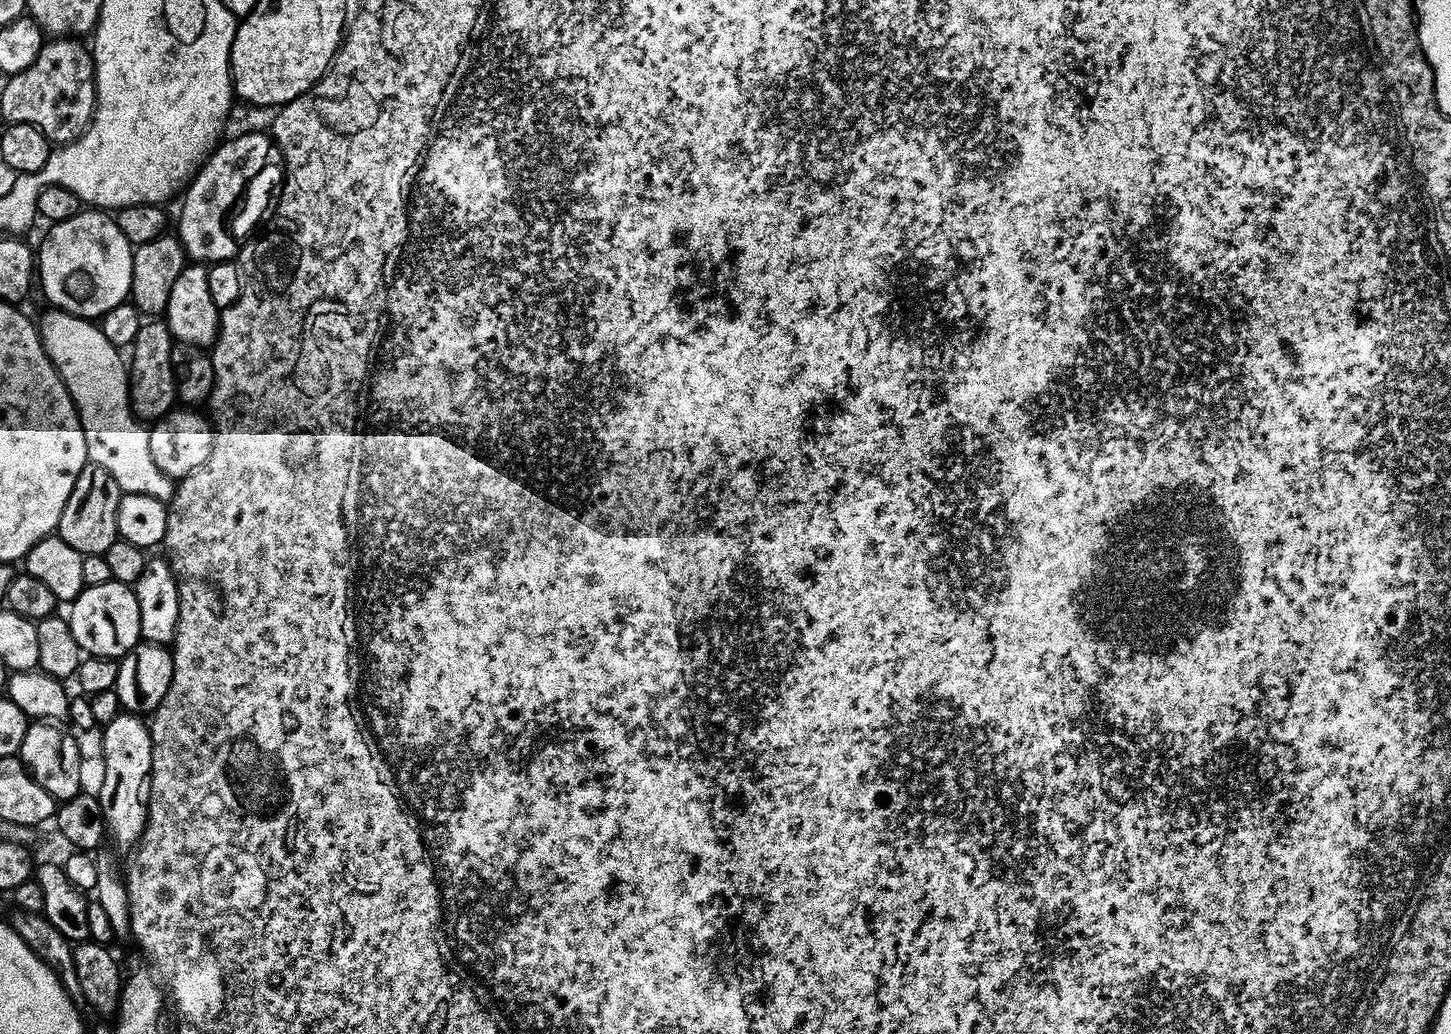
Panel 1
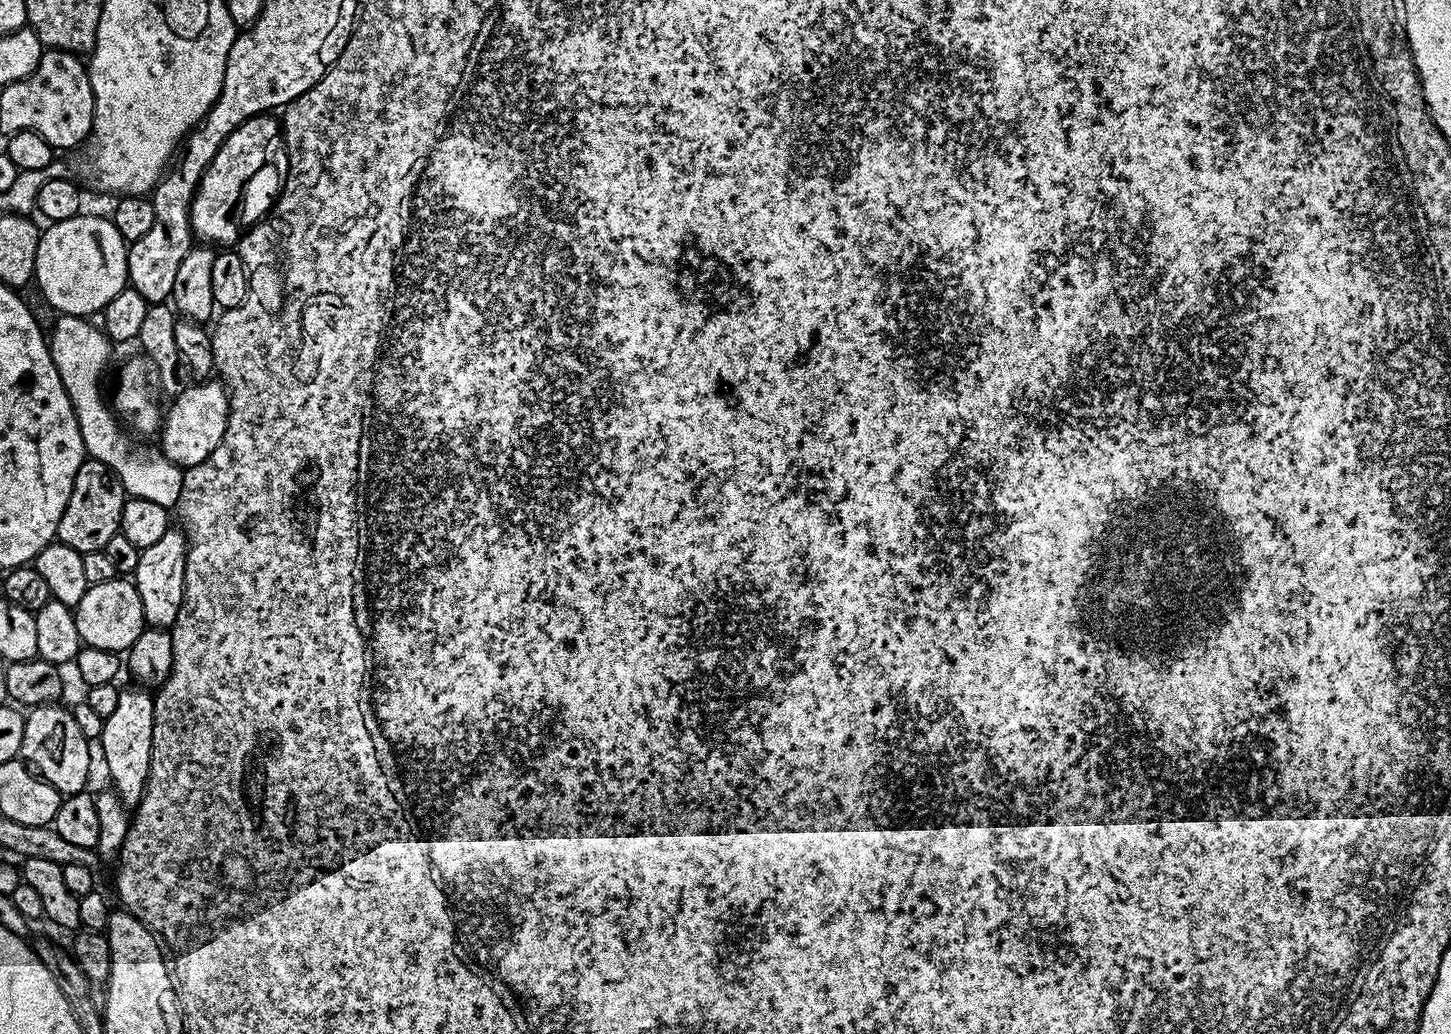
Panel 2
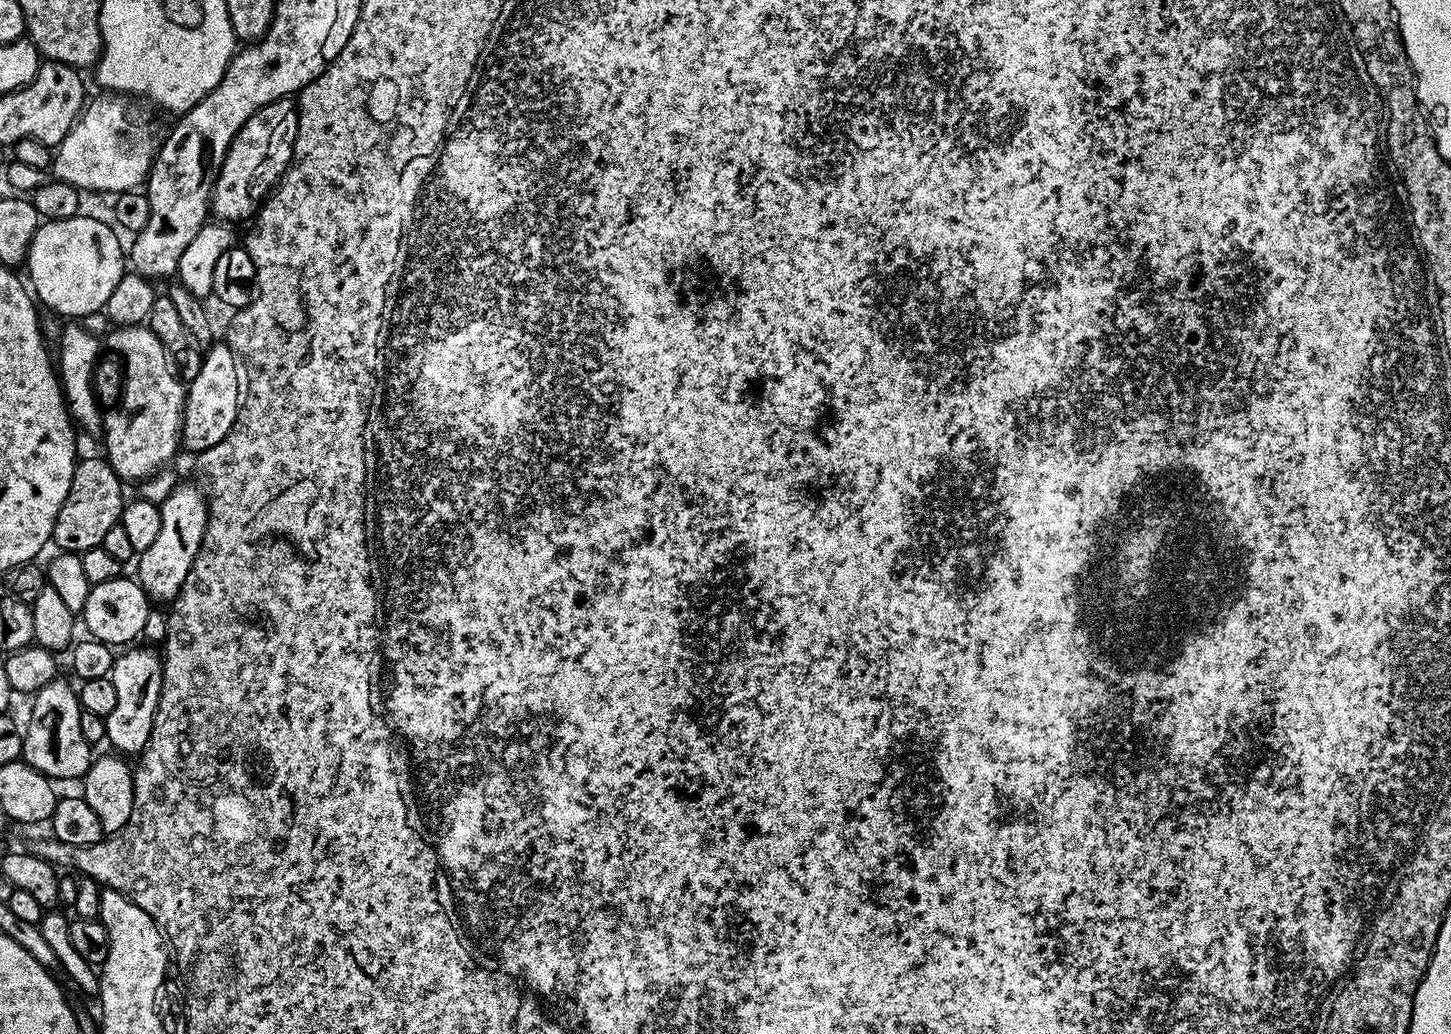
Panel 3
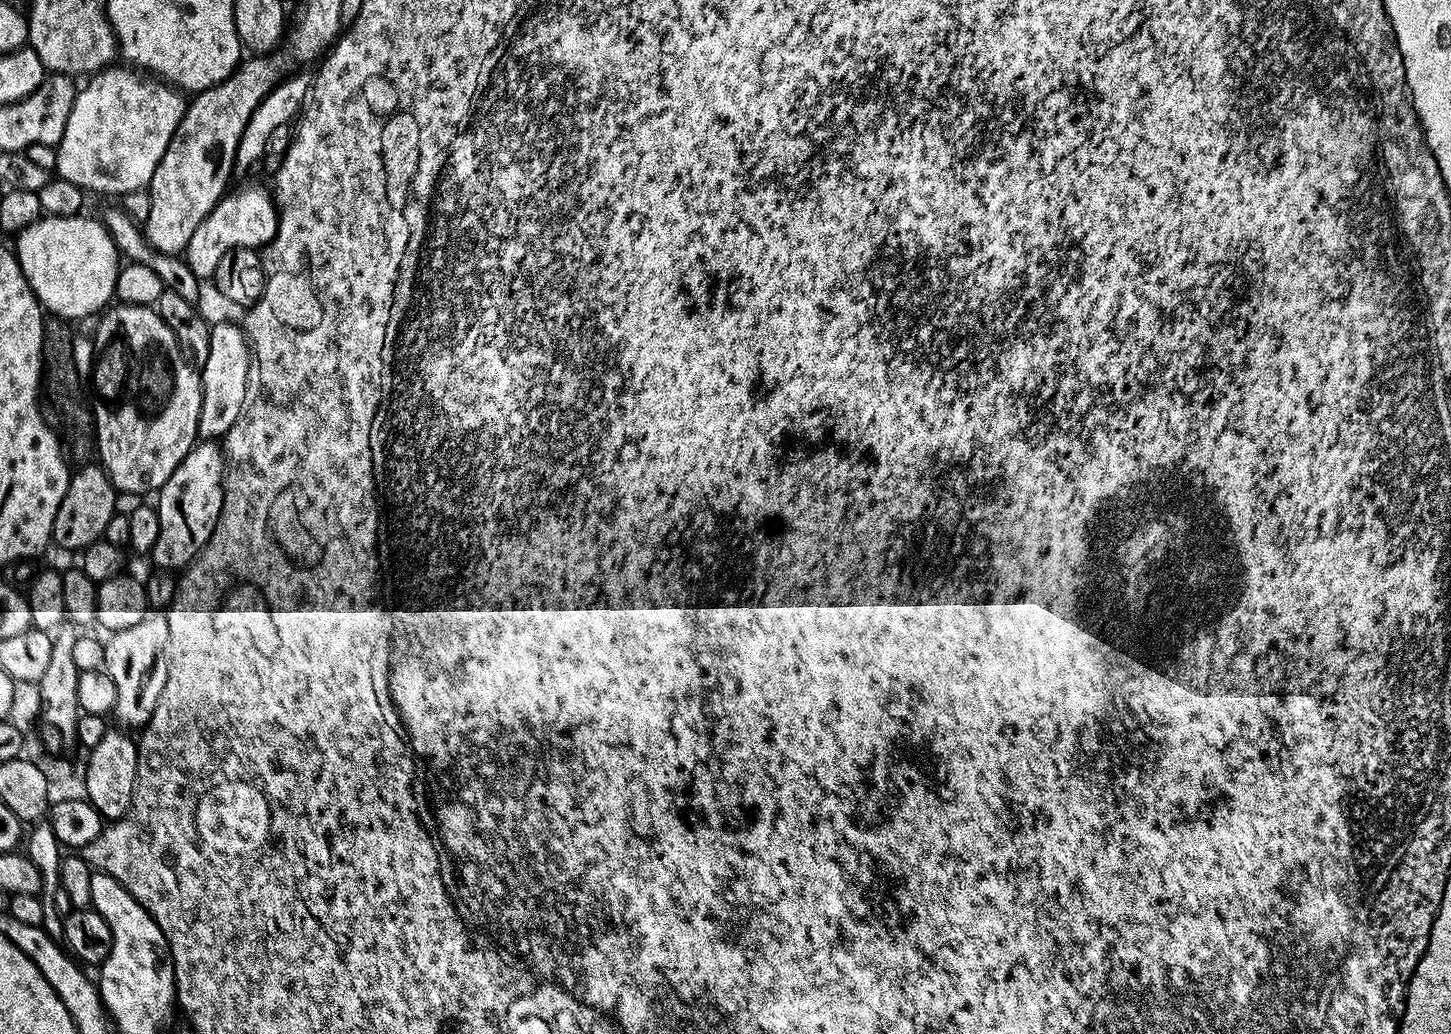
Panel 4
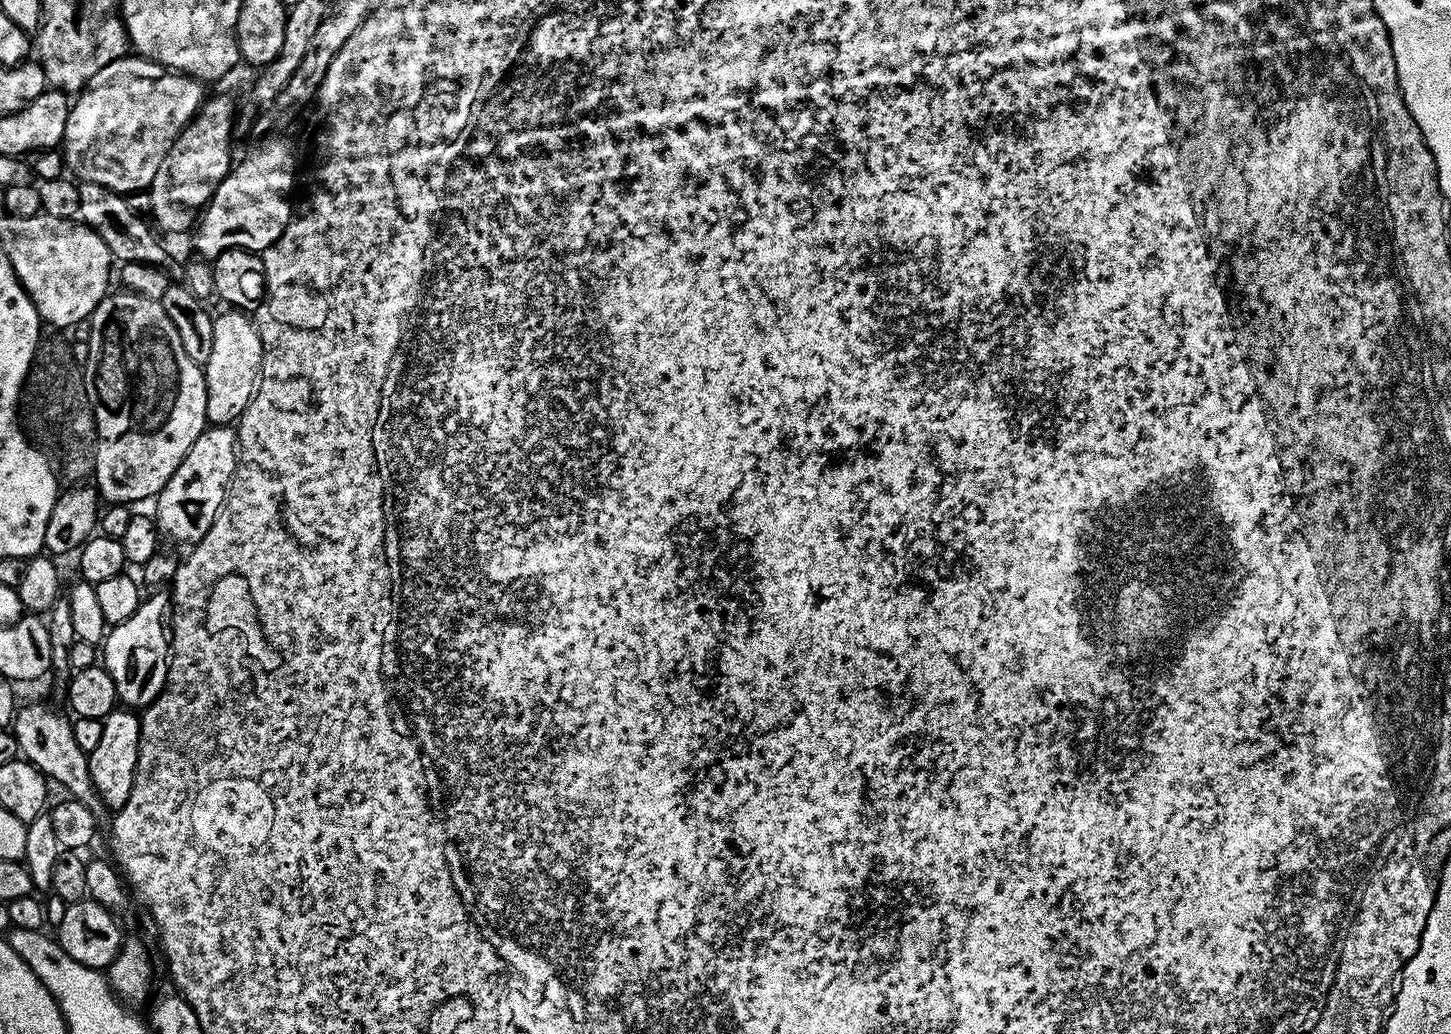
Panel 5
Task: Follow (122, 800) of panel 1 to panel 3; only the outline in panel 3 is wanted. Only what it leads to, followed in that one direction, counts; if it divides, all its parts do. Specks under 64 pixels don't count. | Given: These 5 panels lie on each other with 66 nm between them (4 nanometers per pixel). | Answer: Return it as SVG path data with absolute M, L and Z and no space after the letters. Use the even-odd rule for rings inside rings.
M129 647L115 657L112 662L110 679L114 682L114 690L118 694L118 702L114 702L114 710L104 721L104 731L107 743L113 744L115 751L120 754L133 752L139 754L148 745L150 730L154 722L154 714L158 710L160 691L164 681L164 666L162 656L155 647Z

